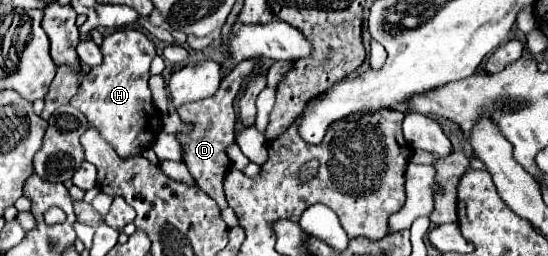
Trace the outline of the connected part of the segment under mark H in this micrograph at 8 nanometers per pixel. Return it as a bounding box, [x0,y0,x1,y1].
[72,29,160,157]

